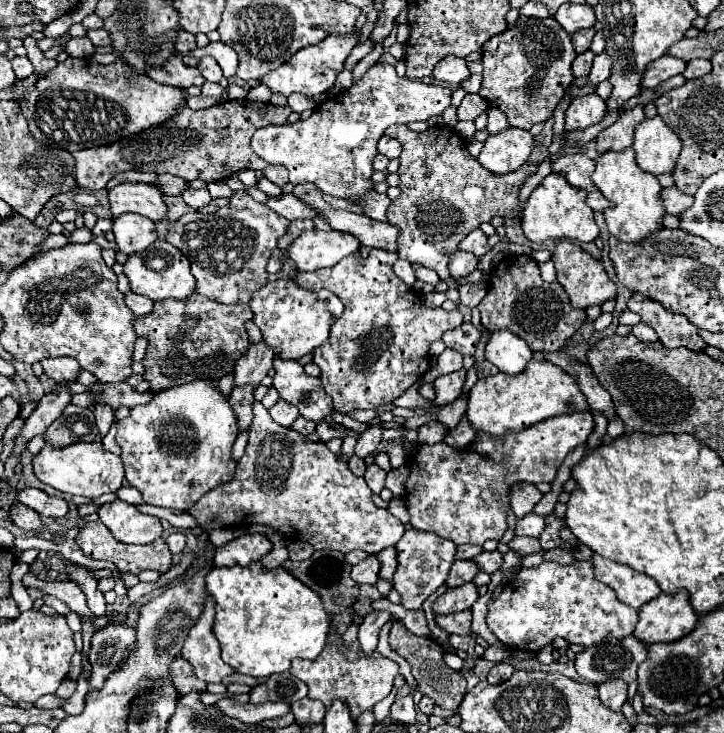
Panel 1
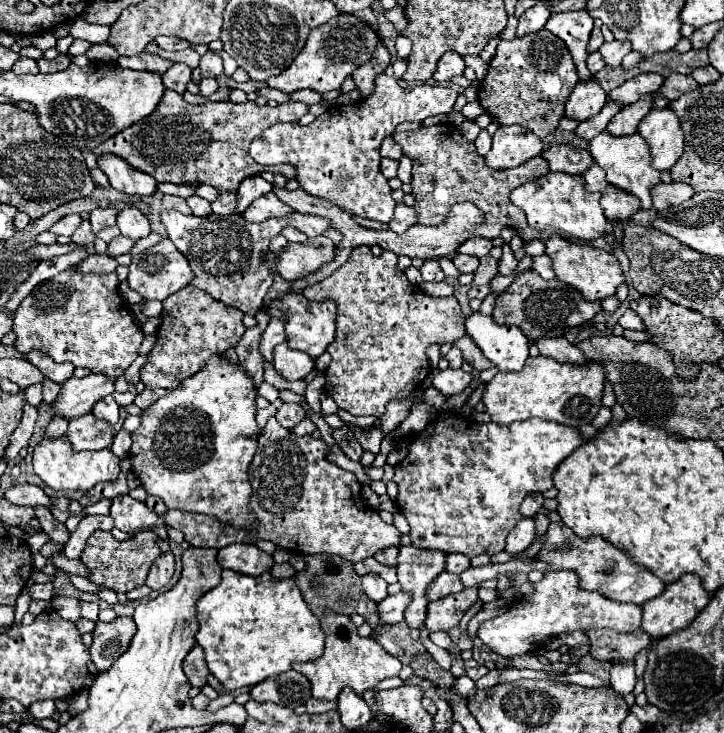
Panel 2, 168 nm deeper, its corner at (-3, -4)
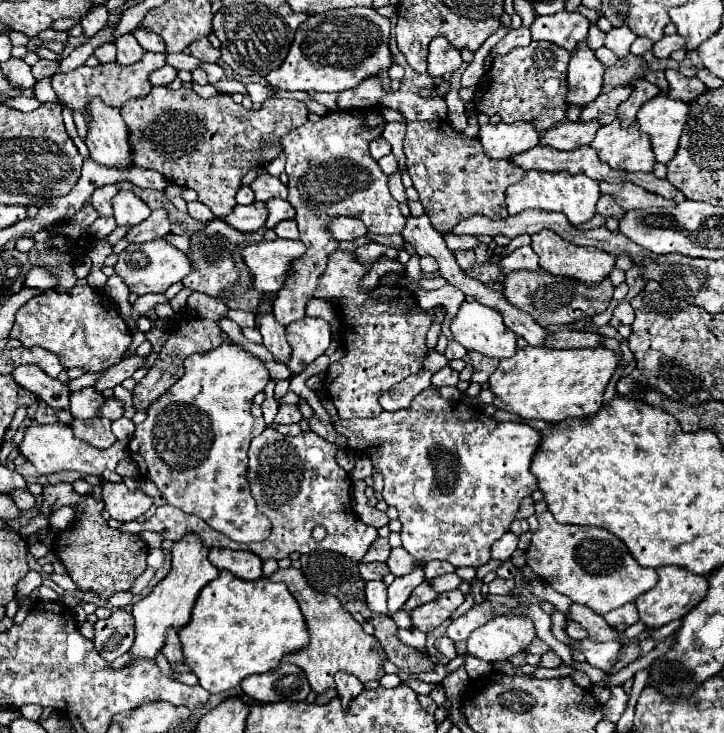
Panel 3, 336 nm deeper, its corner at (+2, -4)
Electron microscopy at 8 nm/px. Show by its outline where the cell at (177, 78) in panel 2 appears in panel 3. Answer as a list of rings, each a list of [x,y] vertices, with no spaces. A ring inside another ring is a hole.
[[[164,65],[150,75],[150,81],[152,81],[153,86],[167,86],[175,78],[177,78],[177,70],[170,67],[170,65]]]

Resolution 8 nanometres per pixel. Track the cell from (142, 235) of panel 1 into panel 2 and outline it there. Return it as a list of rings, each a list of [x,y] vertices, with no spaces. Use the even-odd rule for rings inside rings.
[[[127,207],[127,209],[119,211],[117,227],[121,229],[121,233],[125,237],[135,239],[135,241],[139,241],[139,239],[143,239],[143,237],[147,237],[151,233],[147,217],[139,209],[135,209],[135,207]]]

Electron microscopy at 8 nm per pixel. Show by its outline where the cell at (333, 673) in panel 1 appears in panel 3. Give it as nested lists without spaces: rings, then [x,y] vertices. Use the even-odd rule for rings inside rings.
[[[288,567],[288,569],[276,569],[270,575],[272,581],[284,581],[288,585],[288,591],[294,595],[294,599],[298,601],[306,625],[308,625],[308,633],[310,633],[310,645],[304,651],[296,651],[292,655],[284,655],[284,663],[292,663],[296,667],[300,667],[306,677],[308,683],[312,687],[314,693],[322,695],[328,689],[334,689],[334,675],[338,671],[346,671],[356,675],[362,683],[370,681],[370,679],[380,679],[384,675],[384,661],[386,655],[380,647],[380,643],[362,631],[362,625],[340,607],[340,601],[332,595],[320,595],[316,591],[312,591],[302,575],[300,569]]]

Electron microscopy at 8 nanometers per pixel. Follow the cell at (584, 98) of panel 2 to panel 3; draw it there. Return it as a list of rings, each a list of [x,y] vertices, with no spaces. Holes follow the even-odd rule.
[[[584,43],[576,55],[572,55],[568,65],[568,105],[586,107],[592,103],[602,91],[602,73],[604,65],[594,59],[594,51],[590,51]]]

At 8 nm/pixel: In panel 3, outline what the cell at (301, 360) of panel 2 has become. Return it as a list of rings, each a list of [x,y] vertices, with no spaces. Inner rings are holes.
[[[266,313],[266,315],[258,317],[258,329],[264,337],[264,347],[272,353],[274,361],[286,365],[292,355],[292,349],[286,341],[284,327],[280,327],[276,321],[272,321],[272,313]]]

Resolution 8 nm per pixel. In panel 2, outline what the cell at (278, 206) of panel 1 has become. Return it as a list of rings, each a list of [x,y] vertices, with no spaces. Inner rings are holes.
[[[267,193],[267,195],[261,195],[259,199],[255,199],[241,215],[249,223],[261,223],[265,219],[287,217],[291,213],[293,213],[293,209],[289,205],[285,205],[283,201],[279,201],[275,197],[275,193]]]

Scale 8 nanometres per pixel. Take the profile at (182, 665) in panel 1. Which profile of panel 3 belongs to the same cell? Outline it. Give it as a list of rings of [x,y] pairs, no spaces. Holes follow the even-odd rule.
[[[170,631],[168,637],[166,637],[166,643],[164,643],[164,657],[168,659],[168,663],[184,663],[184,653],[182,653],[182,645],[180,645],[180,639],[178,639],[178,633],[176,631]]]

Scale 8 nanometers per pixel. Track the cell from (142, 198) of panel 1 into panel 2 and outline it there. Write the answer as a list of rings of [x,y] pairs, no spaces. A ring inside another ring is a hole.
[[[99,155],[97,165],[117,191],[129,195],[153,195],[157,189],[157,181],[153,181],[151,175],[145,175],[135,167],[129,167],[129,163],[125,163],[121,157]]]

